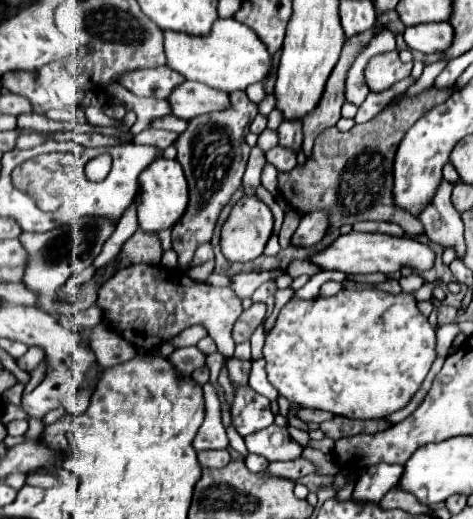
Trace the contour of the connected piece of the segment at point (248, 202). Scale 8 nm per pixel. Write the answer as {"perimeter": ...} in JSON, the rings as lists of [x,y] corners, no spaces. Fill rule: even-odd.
{"perimeter":[[[243,197],[221,229],[221,249],[229,261],[257,259],[273,231],[273,213],[257,197]]]}

